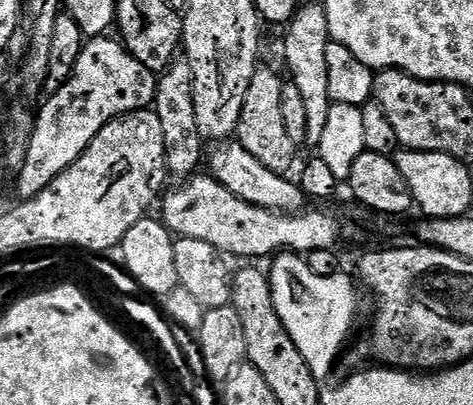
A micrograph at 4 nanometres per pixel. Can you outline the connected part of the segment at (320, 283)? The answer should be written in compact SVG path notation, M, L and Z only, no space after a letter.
M280 252L272 262L275 263L269 266L269 277L273 304L285 324L285 332L289 332L293 344L297 344L297 352L305 356L305 364L309 364L311 370L333 369L355 326L355 313L359 310L356 283L351 283L343 272L328 278L317 276L317 272L309 268L306 257L295 252Z

